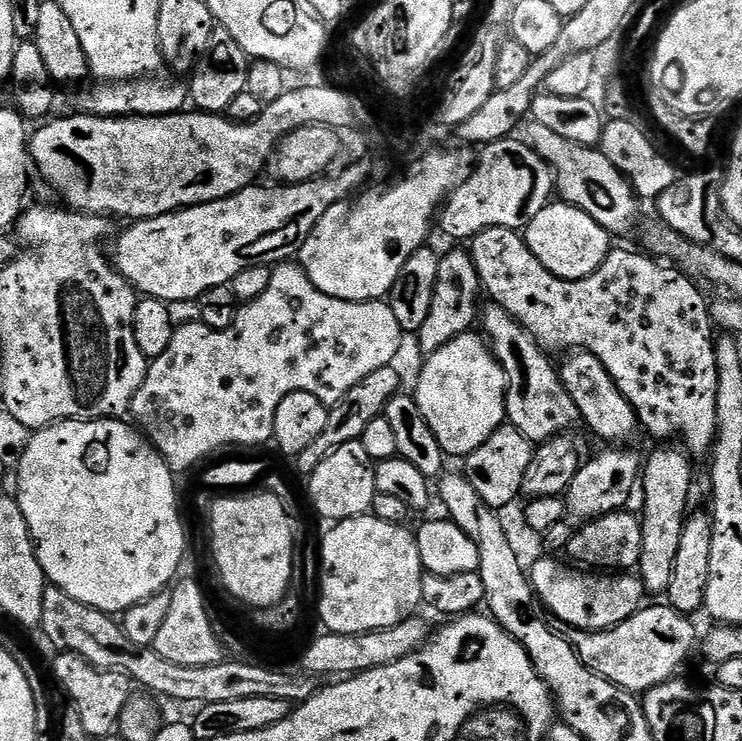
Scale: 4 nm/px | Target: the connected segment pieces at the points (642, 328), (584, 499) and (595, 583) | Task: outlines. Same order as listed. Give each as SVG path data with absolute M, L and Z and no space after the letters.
M514 228L482 230L472 237L470 251L483 291L489 296L487 299L505 308L541 348L552 354L565 350L593 352L636 411L641 429L645 428L650 435L657 436L660 442L675 441L672 439L677 436L681 440L679 443L693 457L703 452L705 455L711 449L716 442L718 390L716 345L712 336L714 323L709 312L709 301L704 301L691 275L676 266L663 268L655 264L660 262L651 255L627 252L616 246L586 278L563 280L550 274L550 270L534 258L523 235Z
M608 446L605 452L597 454L593 460L585 459L580 465L578 474L574 474L574 482L570 482L566 493L566 512L563 520L555 523L550 530L544 532L543 547L550 550L563 551L567 549L570 538L573 537L579 521L575 521L571 516L577 516L580 522L595 520L597 516L610 516L621 511L620 507L628 500L628 495L632 492L632 487L637 487L642 476L642 456L639 456L628 446Z
M543 558L530 571L531 585L539 603L560 616L561 625L585 628L587 632L601 632L603 628L613 628L618 622L630 618L645 603L646 593L639 575L597 574L564 564Z

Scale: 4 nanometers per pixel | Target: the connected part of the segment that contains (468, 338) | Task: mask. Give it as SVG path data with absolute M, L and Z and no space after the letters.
M469 330L446 342L437 352L431 353L416 380L414 395L418 402L418 410L422 410L422 418L430 422L430 430L434 430L434 438L438 438L438 446L442 446L445 457L460 456L467 458L471 452L478 450L494 430L505 423L506 409L504 397L508 391L508 376L500 361L490 351L490 344L483 335Z

